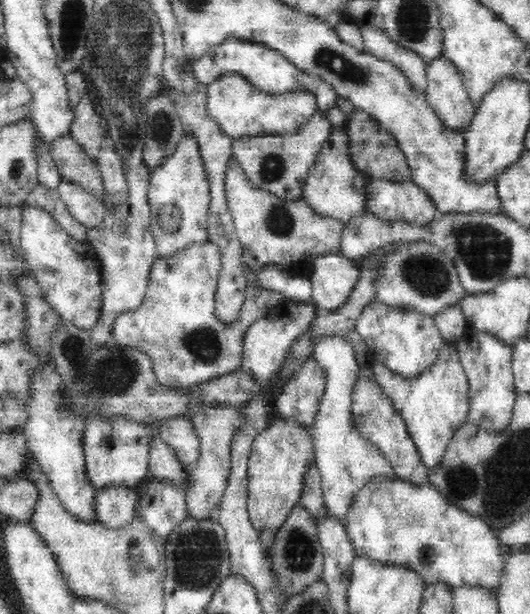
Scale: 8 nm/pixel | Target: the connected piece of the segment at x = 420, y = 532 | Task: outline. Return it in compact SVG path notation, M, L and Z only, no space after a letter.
M395 474L371 476L353 491L353 497L342 515L342 524L354 557L381 564L385 568L389 566L411 570L428 587L444 585L451 590L476 587L497 598L503 585L501 579L506 578L507 553L512 550L507 549L507 545L501 541L497 529L485 522L481 516L471 515L448 503L433 483L417 486Z

